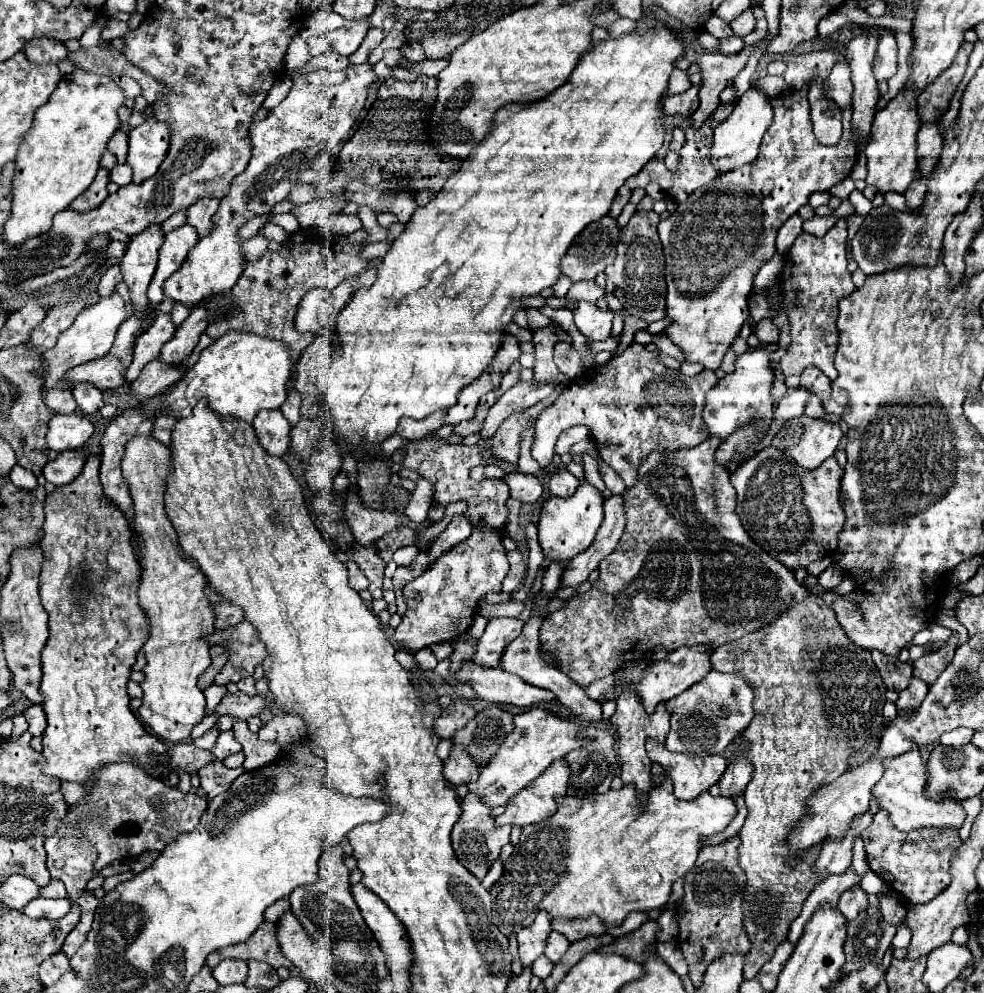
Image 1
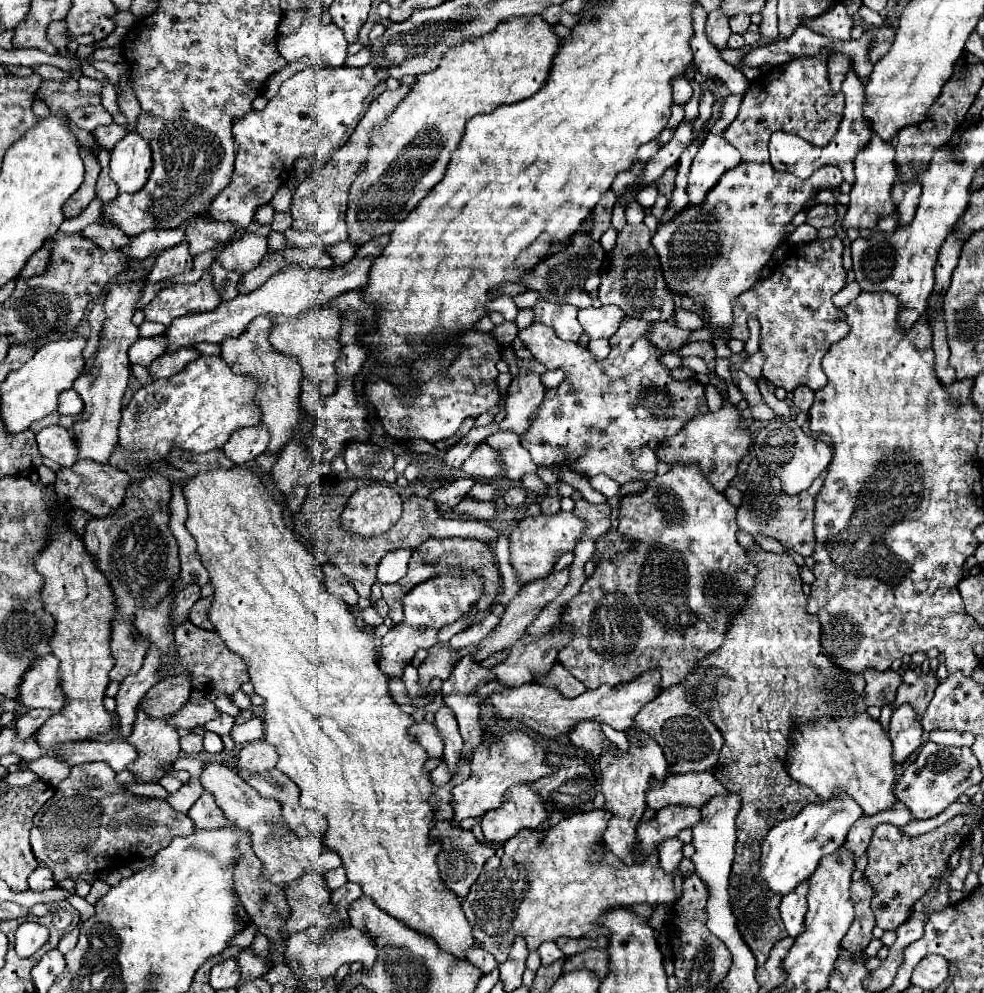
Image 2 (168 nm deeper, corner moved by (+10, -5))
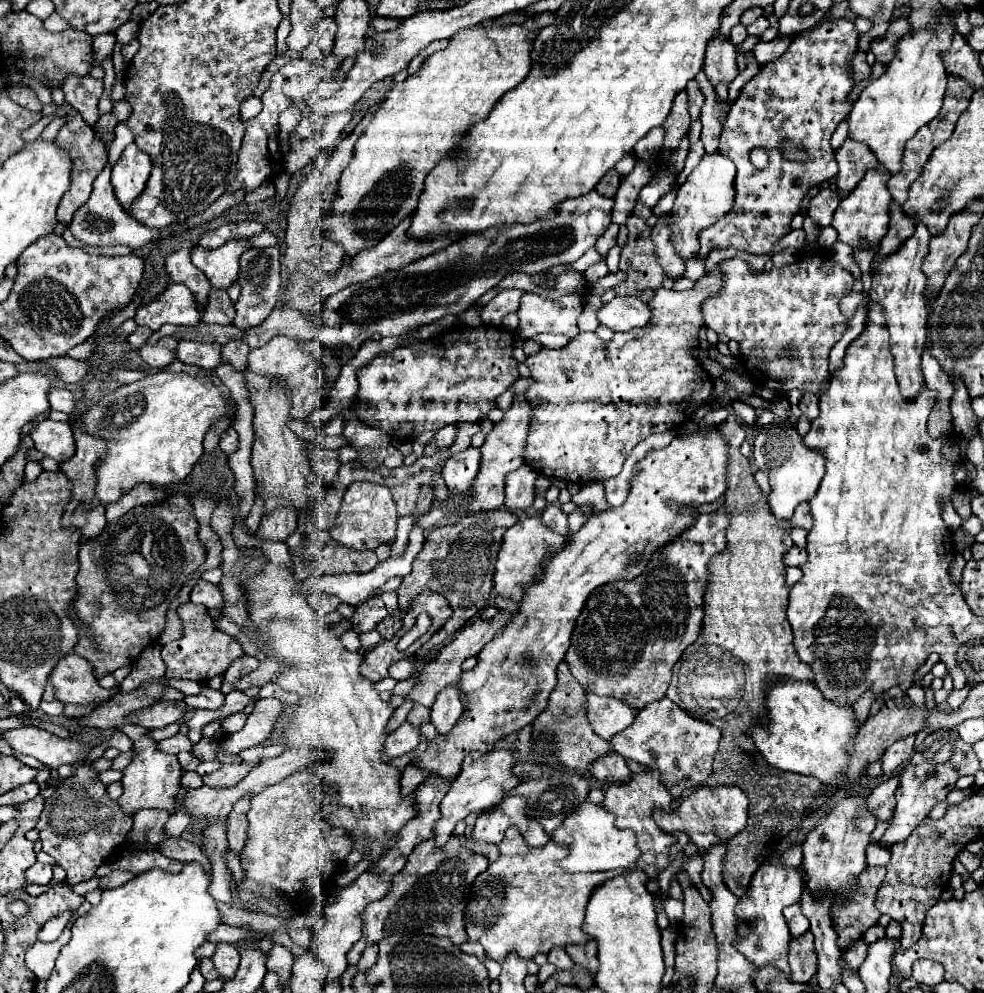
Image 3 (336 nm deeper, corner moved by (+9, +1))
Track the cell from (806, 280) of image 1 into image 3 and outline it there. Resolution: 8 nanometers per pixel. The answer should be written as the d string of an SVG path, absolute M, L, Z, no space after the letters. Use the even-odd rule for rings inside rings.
M820 252L812 258L802 258L790 266L782 266L778 270L760 274L752 272L748 264L740 258L722 260L720 266L724 270L722 274L726 286L718 298L710 298L708 302L704 302L702 314L706 326L712 328L716 334L726 334L728 338L740 344L740 356L744 358L742 364L754 382L782 394L794 388L816 394L820 390L820 384L830 374L828 354L848 328L848 320L842 316L838 302L854 286L854 278L850 276L850 272L846 272L840 264L832 262L828 252Z

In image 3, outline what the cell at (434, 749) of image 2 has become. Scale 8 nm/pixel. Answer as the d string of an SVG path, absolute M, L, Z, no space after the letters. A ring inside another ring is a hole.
M404 722L396 732L388 736L388 740L384 742L384 752L388 752L390 758L404 756L416 750L418 742L420 742L420 732L410 722Z

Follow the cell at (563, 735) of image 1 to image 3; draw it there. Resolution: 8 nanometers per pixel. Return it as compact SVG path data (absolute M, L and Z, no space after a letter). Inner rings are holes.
M492 750L488 754L468 754L462 760L462 772L460 776L452 782L448 794L442 798L440 812L442 818L434 824L434 838L436 838L436 848L442 848L450 834L454 832L454 826L470 816L472 812L484 812L500 804L504 798L504 792L512 790L518 784L518 778L512 774L512 750Z

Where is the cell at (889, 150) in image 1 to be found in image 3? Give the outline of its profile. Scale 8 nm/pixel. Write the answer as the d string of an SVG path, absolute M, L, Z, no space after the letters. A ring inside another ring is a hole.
M882 166L878 170L870 170L856 186L856 190L840 202L832 220L832 226L836 228L840 242L848 244L850 248L862 248L862 240L864 240L870 248L878 248L880 240L884 238L884 232L888 232L888 222L890 222L892 196L886 188L888 178L890 174Z

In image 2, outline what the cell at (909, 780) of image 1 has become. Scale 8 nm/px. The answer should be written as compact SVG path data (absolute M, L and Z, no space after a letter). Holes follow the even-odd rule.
M857 714L847 720L821 718L811 726L795 730L787 754L787 772L795 782L809 786L823 800L831 798L837 788L843 788L867 816L891 810L897 802L897 766L893 762L891 738L883 726L867 714Z

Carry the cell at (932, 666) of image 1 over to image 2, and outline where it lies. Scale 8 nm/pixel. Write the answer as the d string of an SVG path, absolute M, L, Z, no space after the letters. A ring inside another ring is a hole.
M931 670L927 674L923 674L923 676L915 674L915 672L909 672L909 674L903 676L903 686L897 690L897 698L895 698L895 702L891 706L895 708L899 704L909 702L915 708L917 716L919 716L929 706L937 684L939 684L939 678Z

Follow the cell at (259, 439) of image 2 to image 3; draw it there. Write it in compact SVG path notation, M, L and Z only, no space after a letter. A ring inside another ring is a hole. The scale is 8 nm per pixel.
M232 426L220 436L220 450L224 454L232 454L238 450L238 432Z

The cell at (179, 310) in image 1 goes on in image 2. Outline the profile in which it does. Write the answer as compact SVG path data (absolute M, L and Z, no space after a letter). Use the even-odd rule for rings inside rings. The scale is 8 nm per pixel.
M147 320L139 326L139 336L159 336L159 334L165 334L165 330L167 330L167 326Z

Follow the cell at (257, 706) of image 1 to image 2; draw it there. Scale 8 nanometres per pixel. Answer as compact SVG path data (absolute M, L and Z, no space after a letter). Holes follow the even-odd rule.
M203 698L199 702L193 702L189 700L177 714L175 718L171 718L171 724L179 726L179 728L203 728L209 720L215 720L219 718L219 710L217 706L209 700L209 698Z

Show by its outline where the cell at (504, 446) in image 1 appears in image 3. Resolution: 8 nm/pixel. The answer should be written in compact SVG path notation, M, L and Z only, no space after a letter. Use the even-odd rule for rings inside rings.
M466 448L460 454L454 454L446 460L442 468L442 478L450 494L464 494L470 490L480 468L480 448Z

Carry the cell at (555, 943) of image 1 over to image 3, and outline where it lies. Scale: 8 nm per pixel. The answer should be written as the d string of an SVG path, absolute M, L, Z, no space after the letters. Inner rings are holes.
M554 948L550 954L548 954L548 962L552 962L558 970L564 970L564 968L572 968L572 960L570 956L566 954L564 948Z

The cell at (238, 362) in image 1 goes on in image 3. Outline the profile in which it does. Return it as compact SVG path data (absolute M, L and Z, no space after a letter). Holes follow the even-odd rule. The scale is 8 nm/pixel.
M164 370L148 374L138 382L118 386L116 390L102 396L96 404L92 404L92 408L88 408L88 416L74 416L74 426L78 424L78 420L84 420L84 428L88 428L92 436L100 436L108 442L108 452L104 460L96 464L96 494L90 508L96 508L98 504L106 506L110 502L116 502L120 496L124 496L124 492L128 492L128 488L134 488L140 482L154 486L170 486L174 482L184 480L204 452L204 434L222 416L230 416L230 406L224 404L212 382L198 382L196 378L184 372Z

